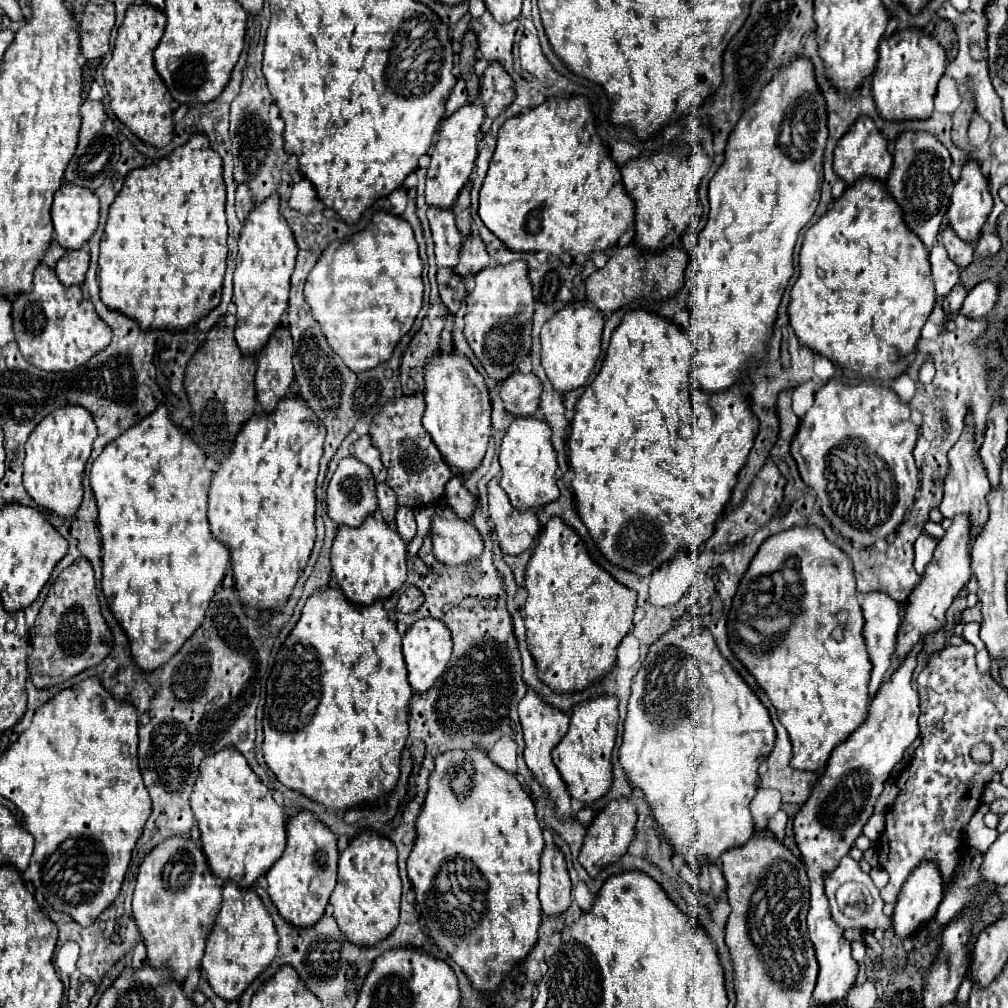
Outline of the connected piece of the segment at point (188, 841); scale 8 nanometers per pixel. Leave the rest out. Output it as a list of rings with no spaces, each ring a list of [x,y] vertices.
[[[171,837],[171,839],[163,841],[161,845],[157,845],[143,859],[143,863],[139,867],[135,895],[133,895],[133,919],[143,937],[143,943],[147,947],[149,965],[155,969],[169,967],[173,977],[177,979],[177,983],[183,983],[187,979],[189,971],[201,969],[205,941],[207,941],[207,935],[211,933],[211,927],[215,927],[219,903],[221,903],[219,881],[209,871],[201,847],[197,849],[197,843],[191,837]]]

